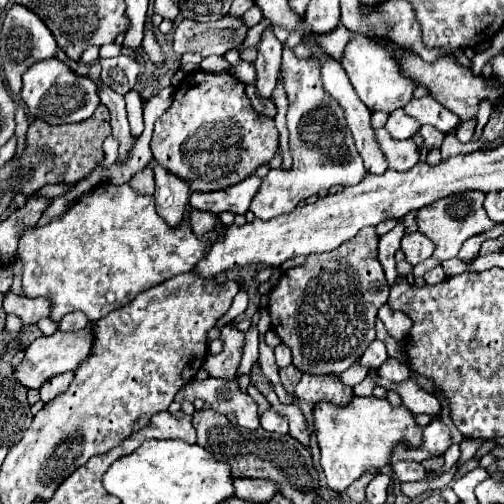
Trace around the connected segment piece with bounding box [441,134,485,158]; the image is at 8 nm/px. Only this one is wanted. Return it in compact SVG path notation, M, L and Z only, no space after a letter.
M445 134L445 140L441 144L441 156L447 158L447 156L455 156L455 154L467 154L480 150L485 146L484 140L470 141L467 143L461 143L453 134Z

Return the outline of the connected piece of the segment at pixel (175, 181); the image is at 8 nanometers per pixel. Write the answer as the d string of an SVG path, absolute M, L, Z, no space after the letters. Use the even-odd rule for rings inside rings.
M153 166L155 172L155 206L159 216L169 224L177 226L183 220L183 212L187 208L187 200L191 194L191 188L185 180L179 180L179 176L167 172L161 166Z

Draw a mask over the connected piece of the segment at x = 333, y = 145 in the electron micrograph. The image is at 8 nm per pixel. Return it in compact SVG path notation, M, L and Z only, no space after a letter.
M283 48L281 72L289 100L287 128L289 148L293 154L293 170L269 170L269 174L261 180L255 200L251 200L251 212L261 220L271 220L275 216L287 214L295 210L301 200L307 200L309 196L325 192L333 186L359 184L359 180L365 176L365 168L359 152L355 150L347 122L341 126L339 104L337 100L331 100L323 88L319 76L319 60L301 60L291 48Z

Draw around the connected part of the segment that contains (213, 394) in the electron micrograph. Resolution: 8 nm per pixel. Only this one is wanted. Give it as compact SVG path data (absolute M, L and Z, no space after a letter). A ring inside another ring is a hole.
M207 378L207 380L201 380L197 384L189 382L175 396L177 402L181 402L181 398L183 400L189 400L189 402L193 402L195 398L201 398L215 412L221 412L221 414L233 412L233 414L237 414L239 426L245 426L247 430L257 430L259 428L257 404L251 400L249 394L239 392L237 380L225 382L225 380Z

